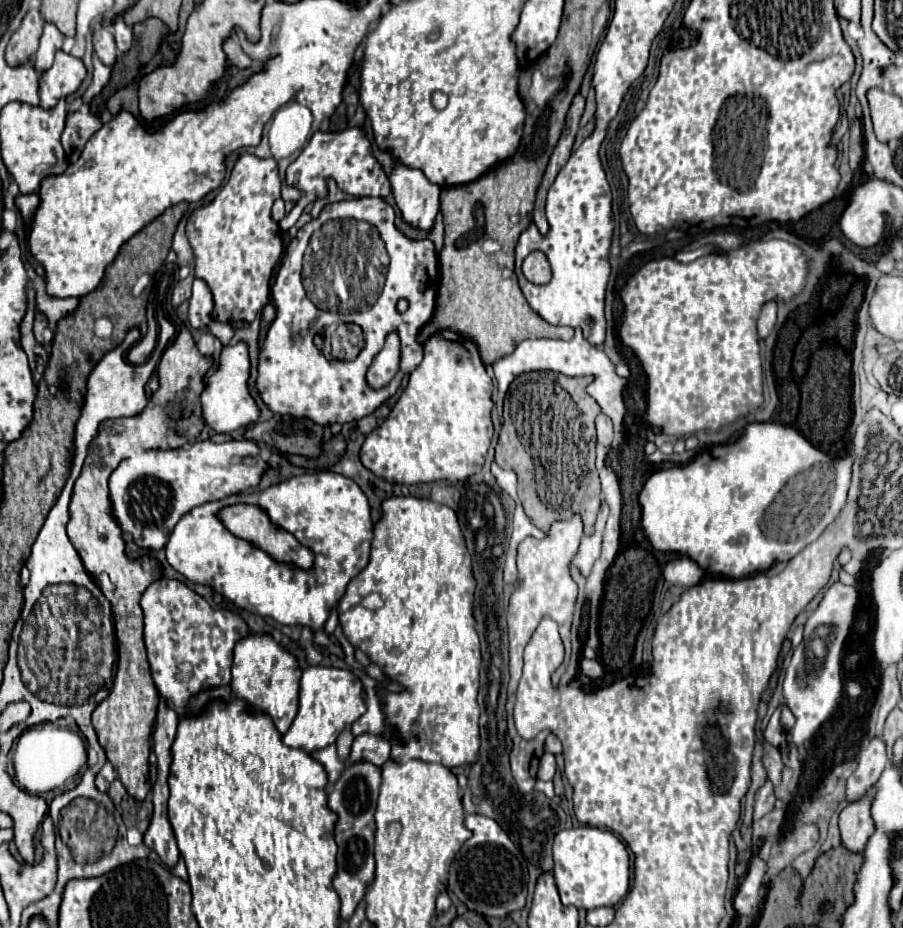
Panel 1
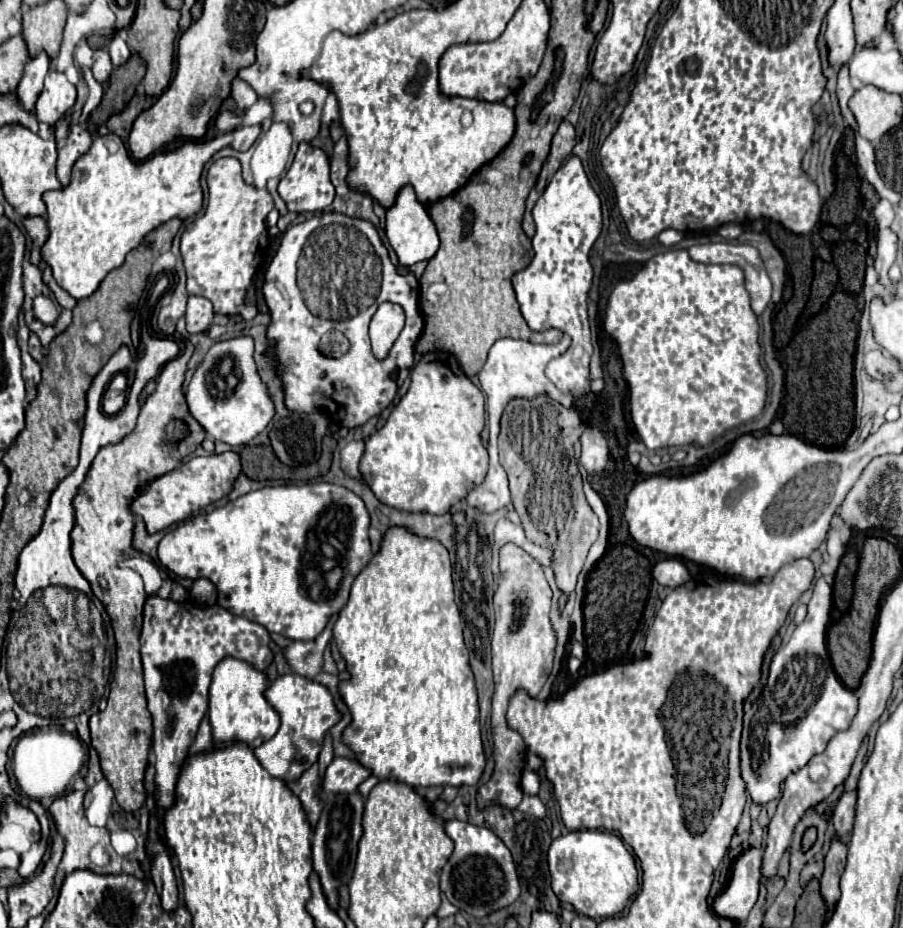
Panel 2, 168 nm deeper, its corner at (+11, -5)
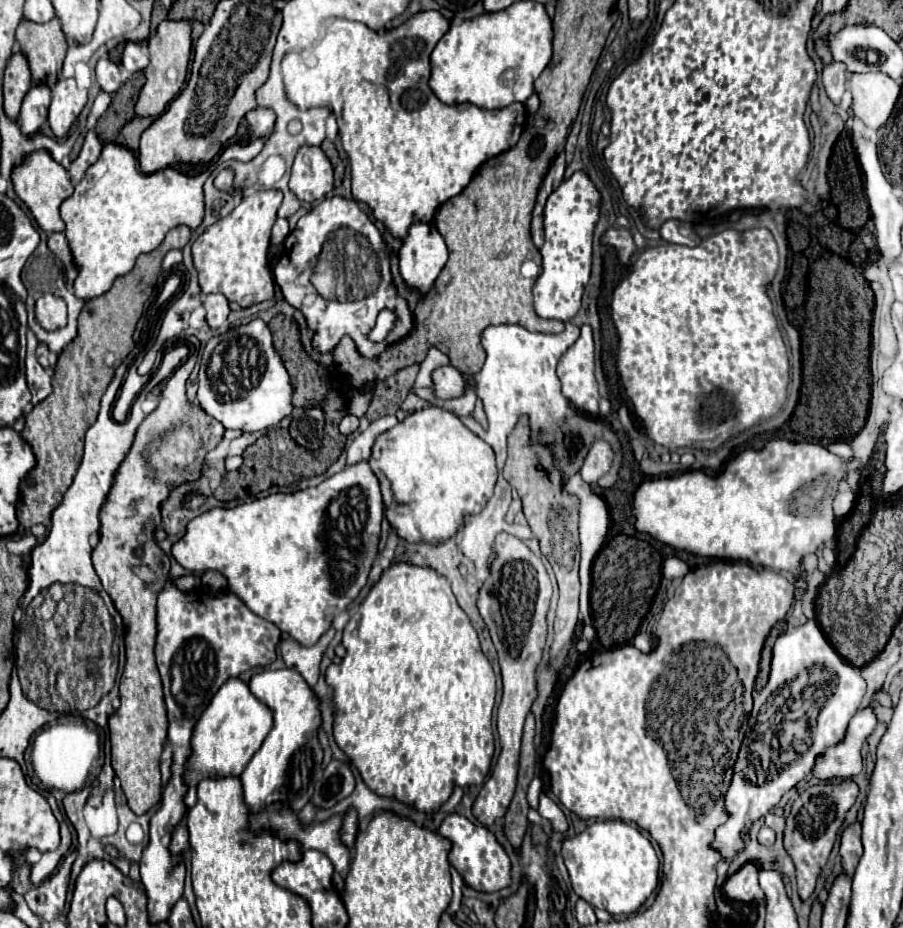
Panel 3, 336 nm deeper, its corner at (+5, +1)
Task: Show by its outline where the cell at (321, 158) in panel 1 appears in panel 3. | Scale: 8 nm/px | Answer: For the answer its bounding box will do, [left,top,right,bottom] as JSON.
[291,147,333,203]

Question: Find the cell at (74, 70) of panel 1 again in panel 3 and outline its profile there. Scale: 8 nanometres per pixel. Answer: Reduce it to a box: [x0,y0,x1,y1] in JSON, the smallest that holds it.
[49,79,87,139]

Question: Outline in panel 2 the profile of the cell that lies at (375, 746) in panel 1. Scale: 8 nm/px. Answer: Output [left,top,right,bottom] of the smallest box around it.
[323,757,373,793]

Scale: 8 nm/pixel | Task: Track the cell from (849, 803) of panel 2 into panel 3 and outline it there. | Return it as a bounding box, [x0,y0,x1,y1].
[841,823,863,879]

